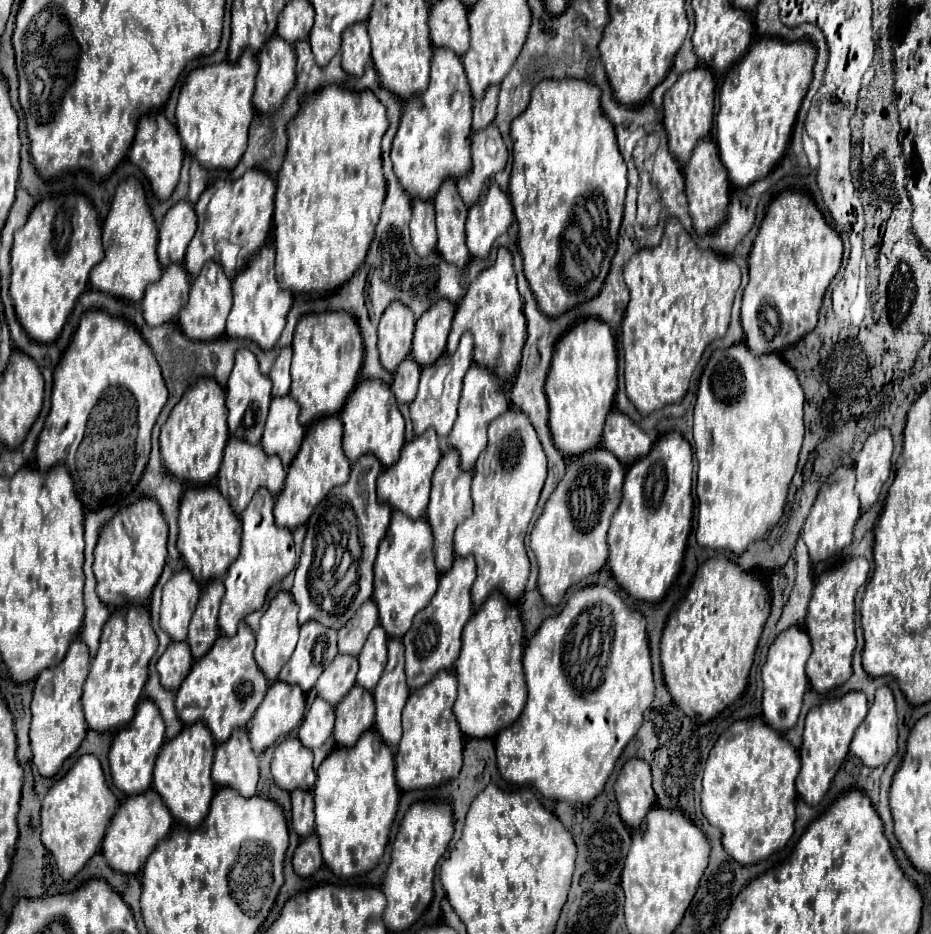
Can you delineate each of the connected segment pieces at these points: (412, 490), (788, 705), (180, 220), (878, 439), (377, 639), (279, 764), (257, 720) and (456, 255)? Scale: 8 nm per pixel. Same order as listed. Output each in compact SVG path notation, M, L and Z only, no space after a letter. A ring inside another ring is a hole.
M428 428L422 436L416 436L412 442L406 442L402 448L402 456L392 468L384 468L376 480L378 486L378 500L388 502L392 508L404 512L408 518L420 518L428 506L428 494L432 486L432 474L442 458L438 436L432 428Z
M790 626L788 630L784 630L768 650L768 658L762 668L762 684L764 684L762 716L766 724L776 732L790 730L800 716L802 696L808 688L808 676L804 672L808 656L810 656L810 640L808 634L798 626Z
M188 200L174 204L160 226L158 258L162 266L184 262L186 246L196 232L196 212Z
M880 428L866 438L854 464L862 510L870 508L878 500L878 494L890 474L890 456L892 456L890 430Z
M376 624L376 628L372 628L360 656L358 656L358 662L360 662L360 670L356 674L356 684L358 686L364 686L366 690L372 690L376 686L376 682L380 680L382 676L382 670L384 670L384 664L386 664L386 632L380 624Z
M286 738L274 750L270 772L274 782L288 792L294 788L310 790L316 782L316 772L312 768L312 750L306 748L298 738Z
M274 682L268 688L264 704L248 722L248 736L256 754L264 752L278 738L300 726L304 716L304 692L296 684Z
M448 180L448 184L440 188L434 204L436 204L436 228L438 228L438 252L446 262L464 268L470 260L464 234L468 206L462 202L454 180Z

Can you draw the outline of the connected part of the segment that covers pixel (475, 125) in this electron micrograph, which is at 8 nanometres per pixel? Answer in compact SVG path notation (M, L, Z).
M488 88L482 100L474 100L472 108L472 130L482 130L496 118L496 94L498 88Z

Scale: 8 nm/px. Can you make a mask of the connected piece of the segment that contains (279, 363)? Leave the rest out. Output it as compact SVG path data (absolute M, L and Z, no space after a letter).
M282 348L272 370L270 370L270 380L272 380L272 396L284 396L290 390L290 362L292 362L292 348Z

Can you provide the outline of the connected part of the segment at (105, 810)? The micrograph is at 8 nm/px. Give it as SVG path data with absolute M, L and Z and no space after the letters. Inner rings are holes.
M94 754L82 756L42 800L42 842L52 852L58 872L70 880L100 848L108 820L116 810L116 796L108 788L102 764Z

